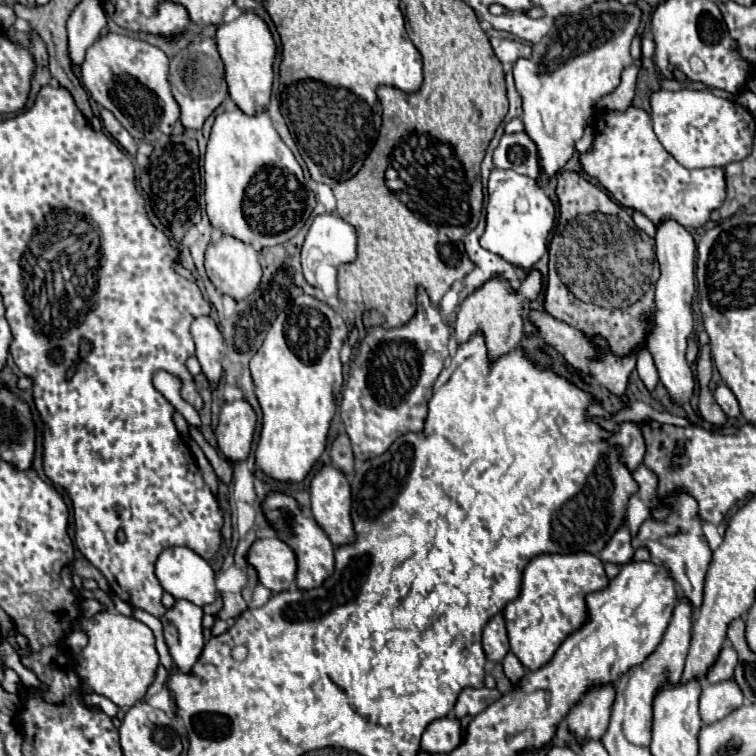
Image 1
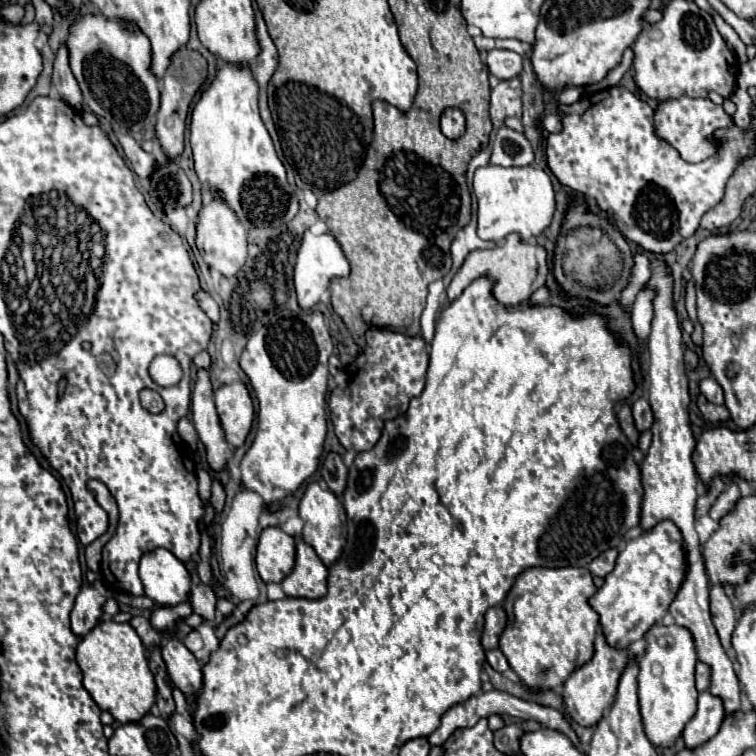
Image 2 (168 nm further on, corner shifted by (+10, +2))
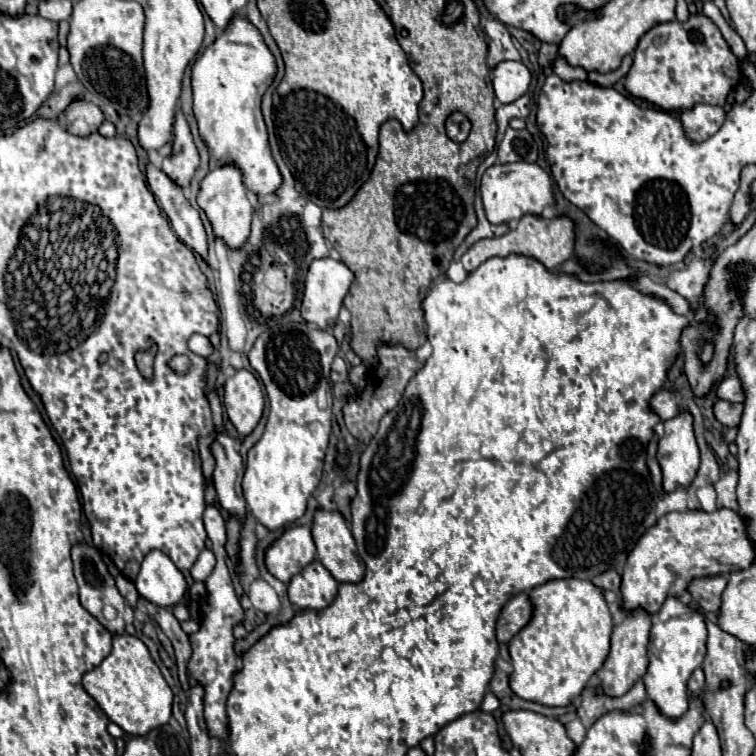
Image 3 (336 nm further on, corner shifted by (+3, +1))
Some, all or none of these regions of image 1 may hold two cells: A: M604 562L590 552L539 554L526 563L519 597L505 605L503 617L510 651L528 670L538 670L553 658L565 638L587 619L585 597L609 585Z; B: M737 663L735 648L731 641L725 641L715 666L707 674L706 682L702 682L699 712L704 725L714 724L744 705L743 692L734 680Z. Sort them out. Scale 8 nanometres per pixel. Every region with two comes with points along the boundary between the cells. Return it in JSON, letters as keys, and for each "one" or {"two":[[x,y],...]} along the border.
{"A":"one","B":{"two":[[733,679],[719,681],[706,682]]}}

